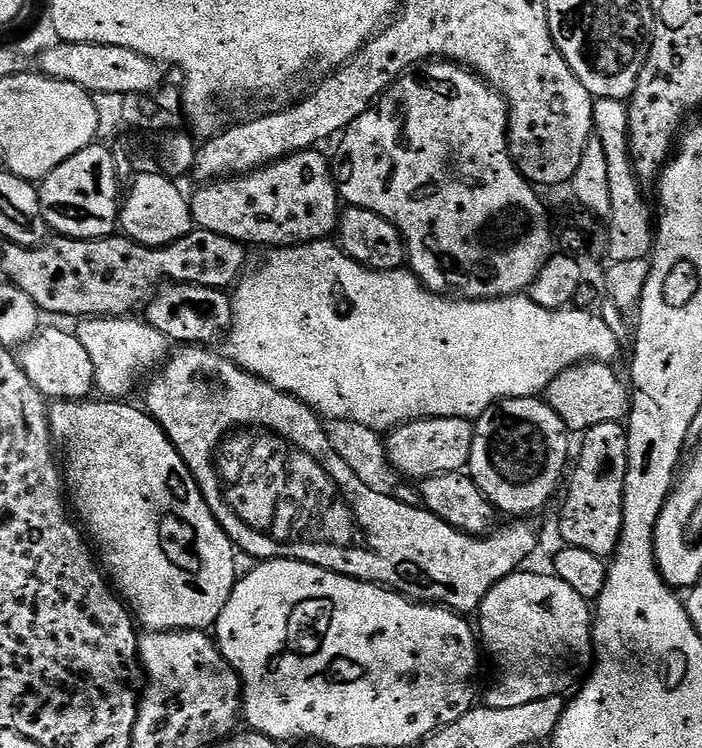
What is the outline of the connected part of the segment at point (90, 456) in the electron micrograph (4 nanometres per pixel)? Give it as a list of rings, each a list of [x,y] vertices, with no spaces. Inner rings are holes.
[[[85,398],[51,405],[48,425],[52,427],[52,439],[62,457],[62,476],[71,507],[77,517],[84,516],[88,523],[87,535],[96,539],[95,551],[98,556],[100,551],[103,571],[113,589],[133,617],[141,625],[145,624],[145,629],[211,629],[220,619],[238,579],[237,549],[214,518],[196,479],[162,426],[143,407],[124,403],[128,402]]]

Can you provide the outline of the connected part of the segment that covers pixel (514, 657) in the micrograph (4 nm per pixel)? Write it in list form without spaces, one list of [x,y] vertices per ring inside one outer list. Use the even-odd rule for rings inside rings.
[[[517,570],[511,576],[502,578],[502,582],[498,582],[488,591],[478,609],[478,617],[480,616],[478,636],[482,641],[483,651],[485,653],[488,651],[496,663],[496,681],[484,692],[483,703],[490,708],[524,706],[526,702],[563,693],[565,691],[563,688],[575,676],[585,675],[586,669],[594,660],[592,651],[594,612],[589,601],[584,600],[582,594],[574,590],[574,586],[566,586],[566,582],[562,582],[558,575],[543,576],[540,572],[524,571]]]

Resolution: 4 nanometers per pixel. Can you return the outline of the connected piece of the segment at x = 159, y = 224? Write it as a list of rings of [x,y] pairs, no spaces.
[[[159,171],[137,175],[123,197],[118,217],[119,227],[129,240],[136,240],[148,248],[161,248],[193,231],[192,206],[187,195],[180,193],[175,179]]]

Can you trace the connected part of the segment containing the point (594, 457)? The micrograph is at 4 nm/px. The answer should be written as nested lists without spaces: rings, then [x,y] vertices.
[[[602,422],[583,433],[581,440],[584,441],[580,444],[580,457],[577,460],[575,457],[567,481],[568,497],[560,512],[560,536],[567,547],[590,550],[590,554],[608,558],[620,540],[622,498],[628,469],[628,433],[623,423]]]

